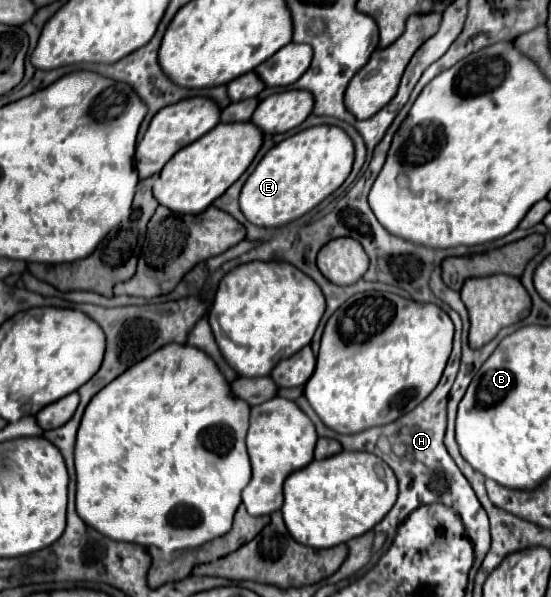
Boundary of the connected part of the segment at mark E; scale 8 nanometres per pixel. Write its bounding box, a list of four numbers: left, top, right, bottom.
[240,126,354,228]

